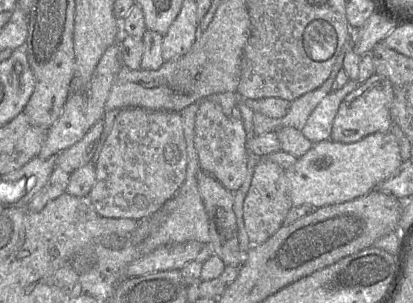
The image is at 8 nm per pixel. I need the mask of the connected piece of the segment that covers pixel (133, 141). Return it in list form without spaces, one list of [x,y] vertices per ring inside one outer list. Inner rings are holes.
[[[140,107],[120,109],[95,164],[96,181],[88,194],[97,213],[108,218],[137,221],[149,217],[172,199],[183,185],[187,170],[184,128],[179,112],[155,111]]]

